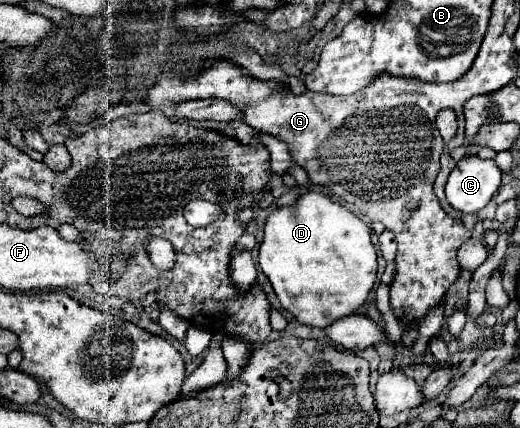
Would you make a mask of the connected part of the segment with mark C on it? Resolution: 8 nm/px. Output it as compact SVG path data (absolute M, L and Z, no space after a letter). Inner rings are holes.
M465 157L457 163L445 185L447 201L463 213L481 211L501 187L501 171L493 159Z

